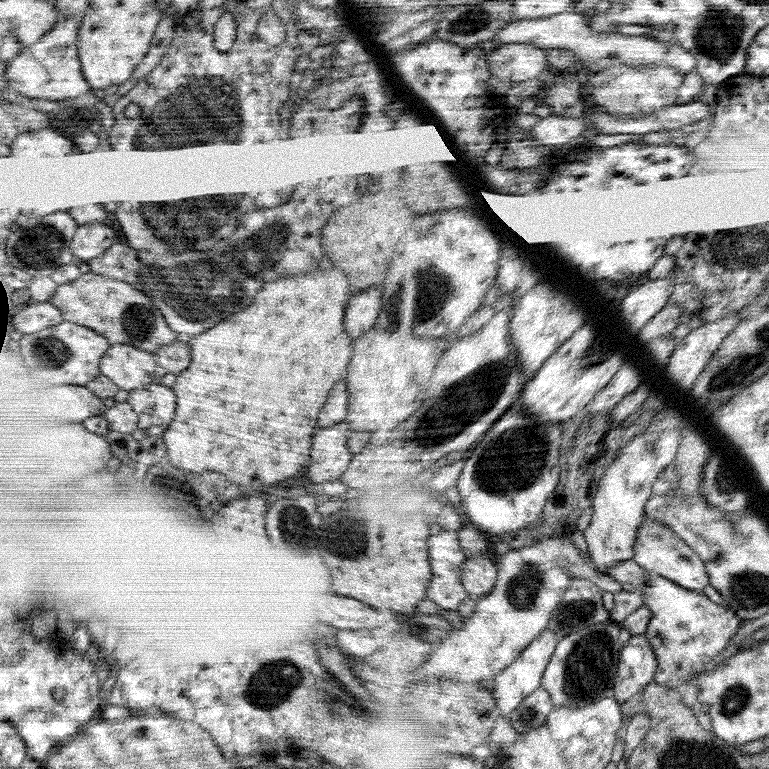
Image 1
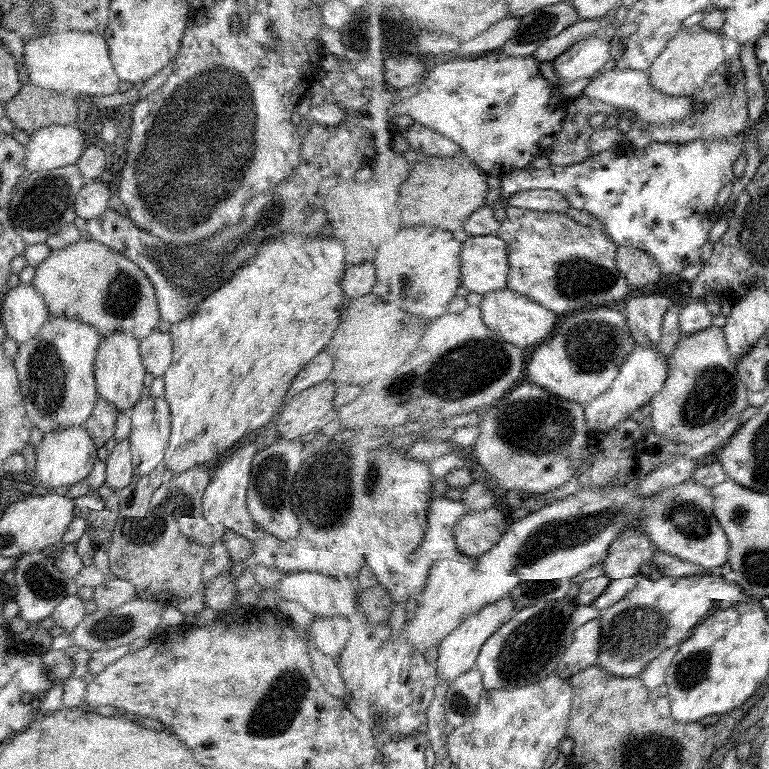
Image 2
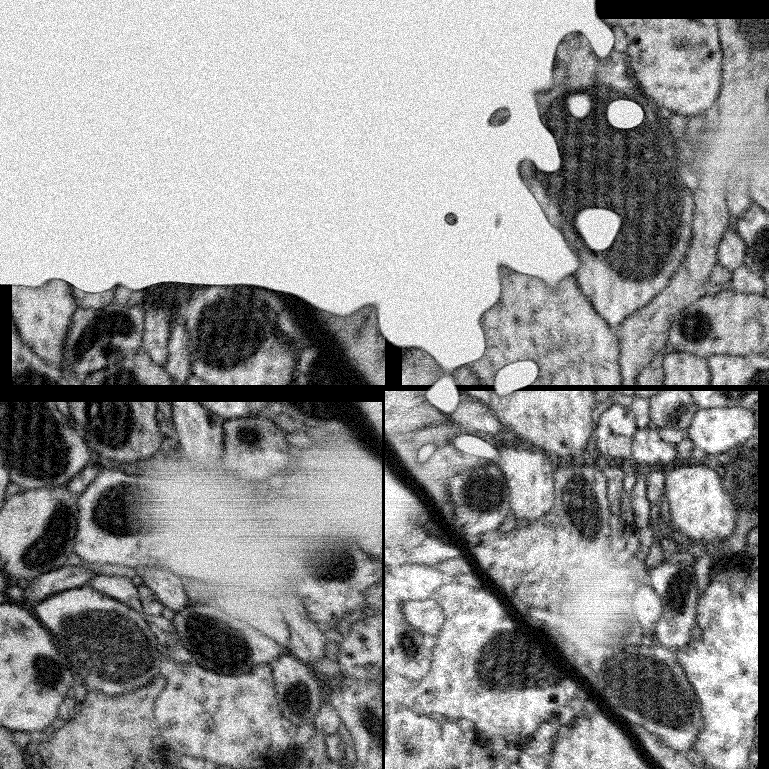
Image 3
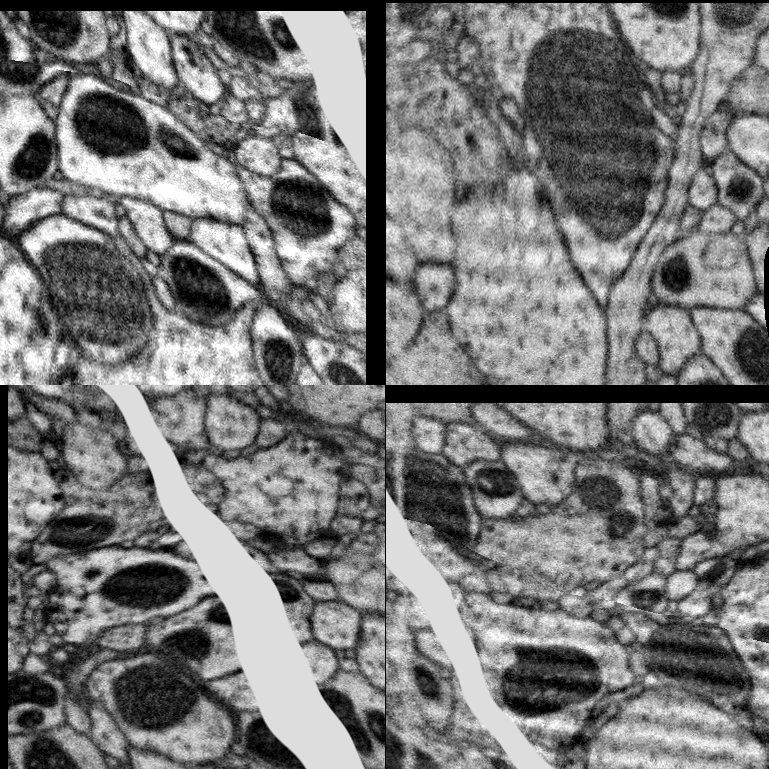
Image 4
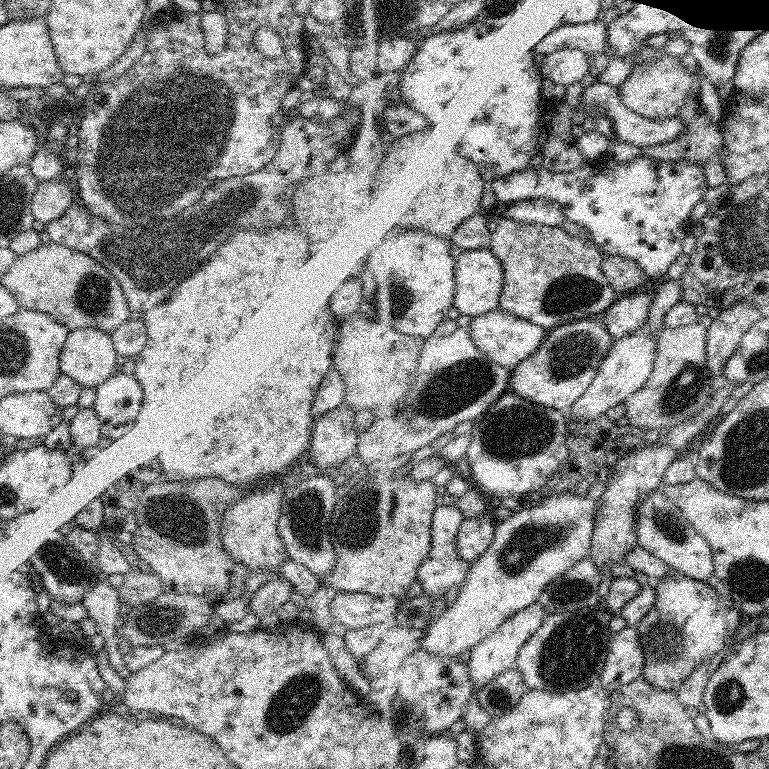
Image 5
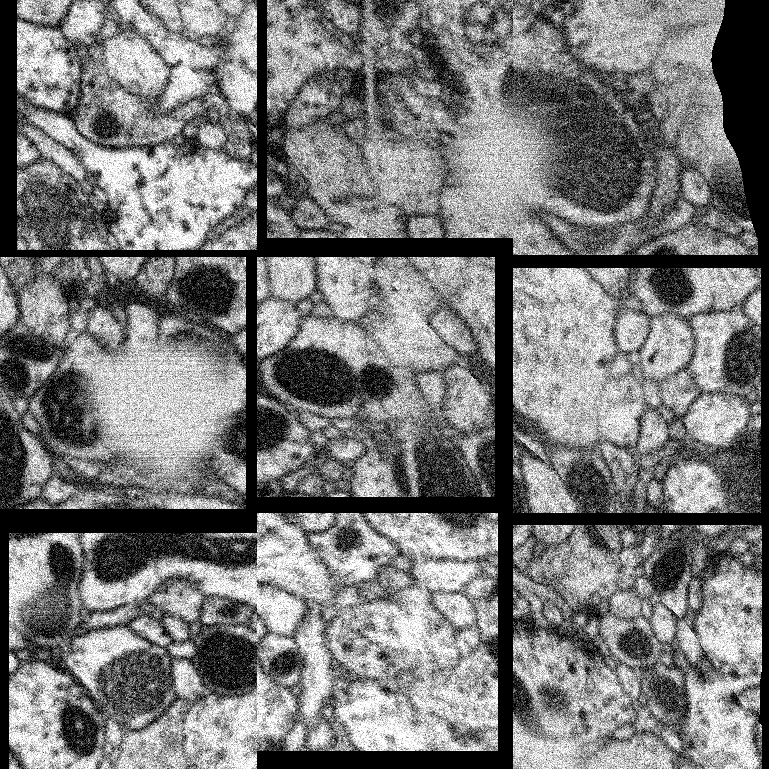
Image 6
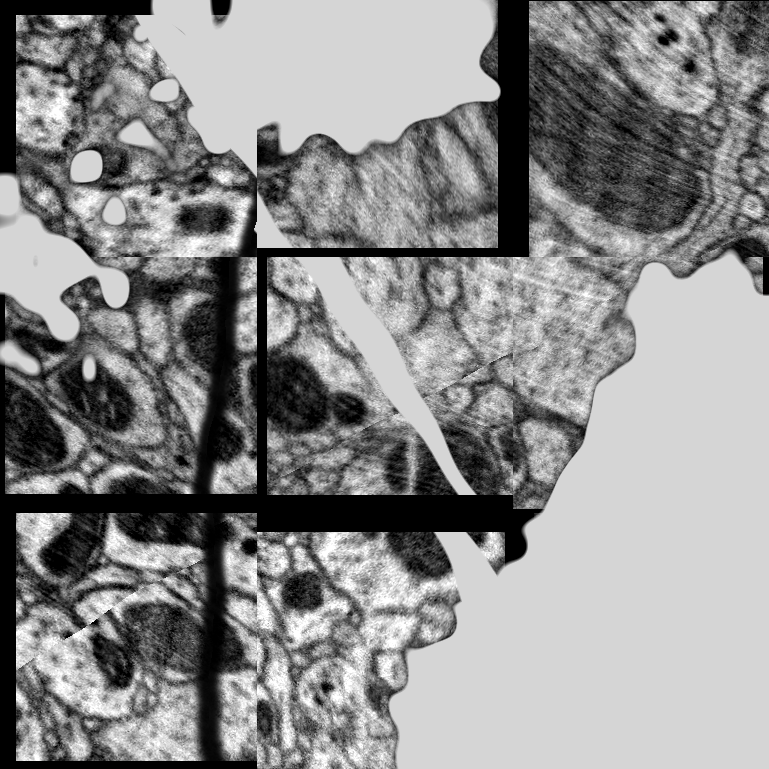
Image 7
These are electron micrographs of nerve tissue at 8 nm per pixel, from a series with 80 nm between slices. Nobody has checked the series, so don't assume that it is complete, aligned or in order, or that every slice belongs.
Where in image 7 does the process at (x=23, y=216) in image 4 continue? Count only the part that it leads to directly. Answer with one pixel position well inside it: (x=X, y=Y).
(x=114, y=575)

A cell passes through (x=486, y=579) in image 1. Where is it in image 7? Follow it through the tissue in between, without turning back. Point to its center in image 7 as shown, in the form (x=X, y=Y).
(x=268, y=556)

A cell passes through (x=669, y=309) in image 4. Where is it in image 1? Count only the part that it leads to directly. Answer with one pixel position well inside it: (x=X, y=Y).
(x=127, y=366)

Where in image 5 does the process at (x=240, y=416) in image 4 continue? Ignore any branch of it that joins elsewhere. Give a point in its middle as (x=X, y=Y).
(x=564, y=68)

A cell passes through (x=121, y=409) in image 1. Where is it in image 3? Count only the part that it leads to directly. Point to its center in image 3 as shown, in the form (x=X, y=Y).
(x=648, y=446)

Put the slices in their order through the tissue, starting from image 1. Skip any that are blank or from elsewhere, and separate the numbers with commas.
1, 5, 2, 6, 7, 3, 4

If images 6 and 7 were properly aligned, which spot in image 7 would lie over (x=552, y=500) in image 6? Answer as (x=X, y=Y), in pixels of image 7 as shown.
(x=550, y=460)

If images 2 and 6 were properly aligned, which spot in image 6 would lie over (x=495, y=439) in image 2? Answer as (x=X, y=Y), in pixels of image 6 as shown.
(x=293, y=441)

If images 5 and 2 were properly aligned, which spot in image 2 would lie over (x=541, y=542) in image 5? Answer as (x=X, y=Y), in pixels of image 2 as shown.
(x=554, y=544)

